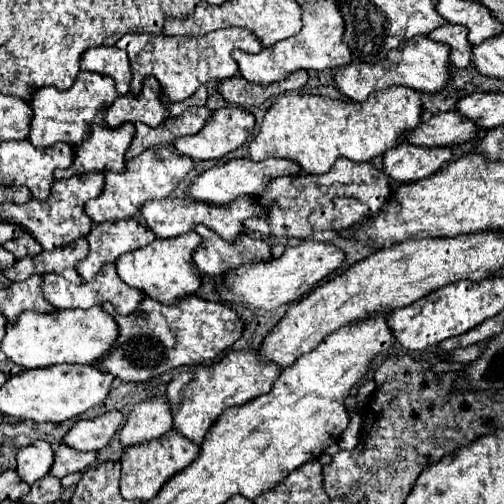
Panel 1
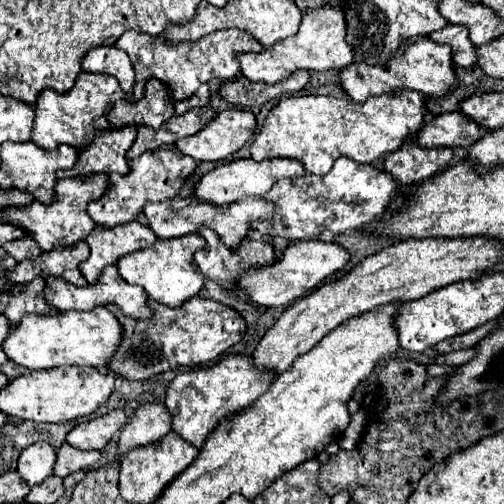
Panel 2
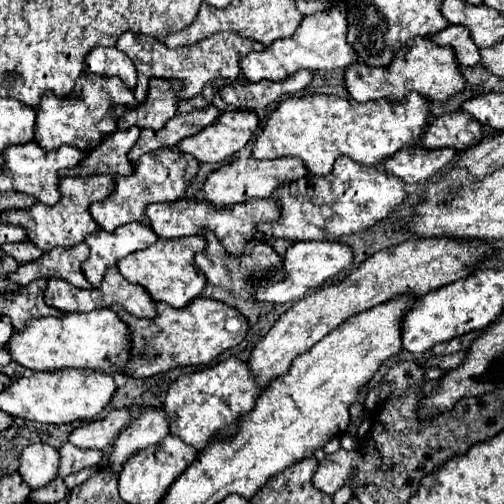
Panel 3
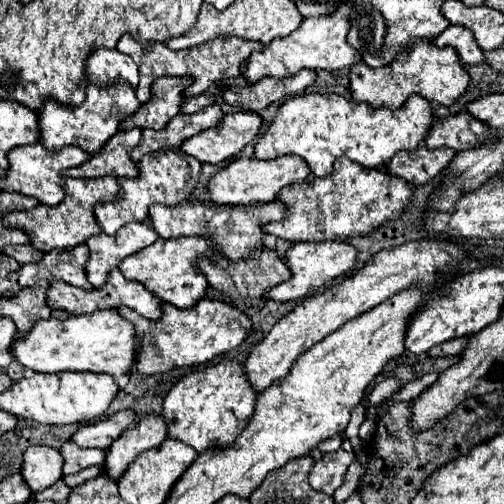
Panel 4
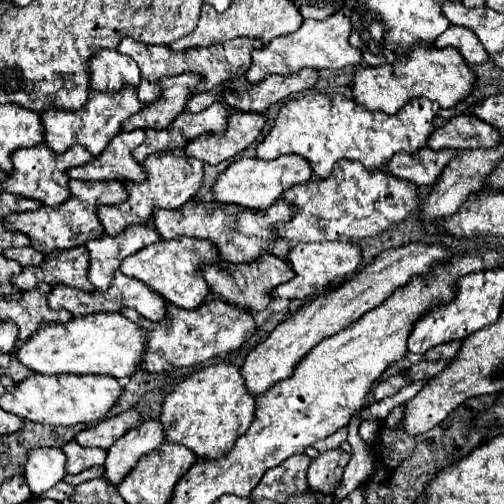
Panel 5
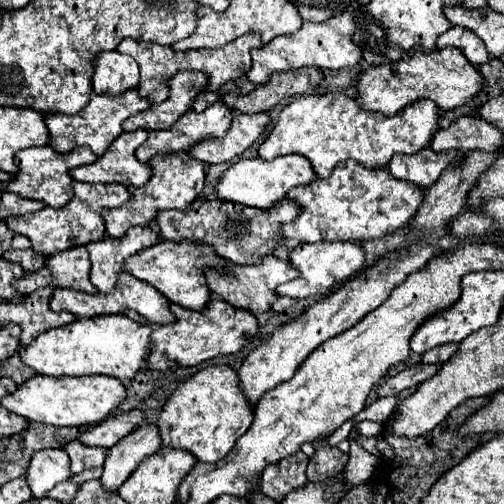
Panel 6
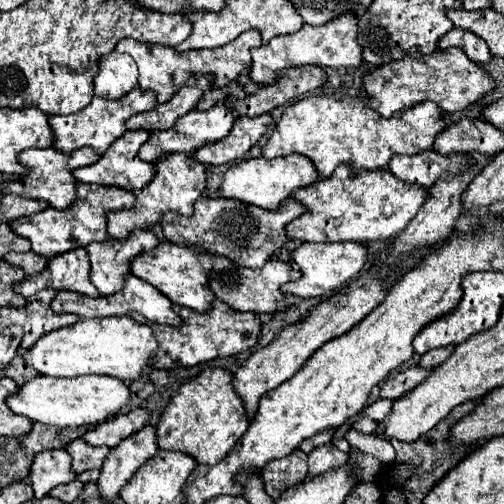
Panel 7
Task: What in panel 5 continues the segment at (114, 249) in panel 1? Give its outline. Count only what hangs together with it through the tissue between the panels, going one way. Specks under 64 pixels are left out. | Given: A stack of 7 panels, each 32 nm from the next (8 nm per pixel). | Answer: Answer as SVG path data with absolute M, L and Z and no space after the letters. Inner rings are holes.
M134 224L132 228L128 228L128 232L122 232L120 236L114 238L104 234L100 240L90 240L86 244L90 252L88 276L94 288L100 292L108 290L112 286L114 272L120 268L122 260L158 240L160 234L154 228L140 224Z

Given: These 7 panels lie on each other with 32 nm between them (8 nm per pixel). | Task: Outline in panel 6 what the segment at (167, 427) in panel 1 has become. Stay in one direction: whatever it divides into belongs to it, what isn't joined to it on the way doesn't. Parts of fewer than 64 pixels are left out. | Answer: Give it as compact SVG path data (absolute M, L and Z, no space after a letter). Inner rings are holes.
M144 424L132 436L124 436L120 444L116 444L104 462L104 472L100 476L102 488L108 494L116 494L120 486L132 476L138 464L158 452L160 436L156 432L156 424Z

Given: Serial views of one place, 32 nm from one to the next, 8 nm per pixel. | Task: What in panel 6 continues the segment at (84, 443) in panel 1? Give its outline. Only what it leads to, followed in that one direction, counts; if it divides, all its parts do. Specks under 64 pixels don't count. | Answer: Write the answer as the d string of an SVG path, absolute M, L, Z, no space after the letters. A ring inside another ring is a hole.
M130 410L130 412L118 414L118 416L110 416L108 420L86 430L84 436L80 436L80 442L88 444L88 446L112 448L114 444L118 444L124 436L128 436L142 422L144 422L142 410Z

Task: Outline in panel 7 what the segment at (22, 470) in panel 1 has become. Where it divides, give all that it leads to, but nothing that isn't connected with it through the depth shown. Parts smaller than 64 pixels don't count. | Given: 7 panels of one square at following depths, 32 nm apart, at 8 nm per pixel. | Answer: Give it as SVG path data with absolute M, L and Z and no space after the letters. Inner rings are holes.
M48 450L36 454L30 470L30 482L36 498L46 496L52 488L70 484L72 480L76 480L76 474L72 472L72 458L66 450Z

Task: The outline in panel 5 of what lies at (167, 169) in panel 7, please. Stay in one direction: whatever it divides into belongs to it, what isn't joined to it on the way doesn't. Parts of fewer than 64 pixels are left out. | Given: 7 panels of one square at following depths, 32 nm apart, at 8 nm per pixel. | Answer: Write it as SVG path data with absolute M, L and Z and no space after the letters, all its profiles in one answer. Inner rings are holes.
M182 150L148 156L144 168L148 170L144 184L124 184L128 188L128 202L116 208L100 208L100 222L108 236L118 236L132 224L146 224L154 216L154 208L182 208L196 196L204 178L204 162L186 156Z

